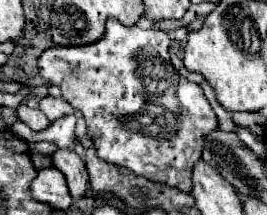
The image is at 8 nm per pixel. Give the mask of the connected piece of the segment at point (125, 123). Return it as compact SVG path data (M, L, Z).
M106 20L106 32L100 40L86 46L52 46L38 58L38 72L48 84L56 84L62 90L74 110L82 112L90 140L96 154L116 166L128 168L138 176L144 176L166 186L180 186L190 192L190 174L194 162L202 156L204 136L218 128L216 114L202 94L200 84L184 78L170 62L170 34L158 28L122 26L116 20Z

